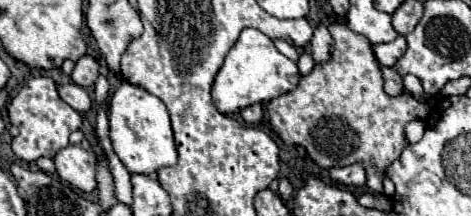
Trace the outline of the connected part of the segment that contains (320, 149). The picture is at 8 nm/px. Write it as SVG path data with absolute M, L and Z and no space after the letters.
M333 22L329 24L329 32L335 40L333 44L333 54L331 60L323 66L315 66L311 74L299 80L297 88L277 96L267 104L269 112L269 122L273 130L283 138L285 144L295 144L303 146L307 154L323 168L339 168L339 166L349 166L349 164L363 164L367 170L367 186L375 194L383 194L383 174L387 166L399 158L401 150L407 146L405 138L405 124L417 118L427 118L429 116L429 104L415 100L411 94L403 92L401 96L387 96L383 90L383 78L381 78L381 66L375 60L371 42L349 30L345 24Z

